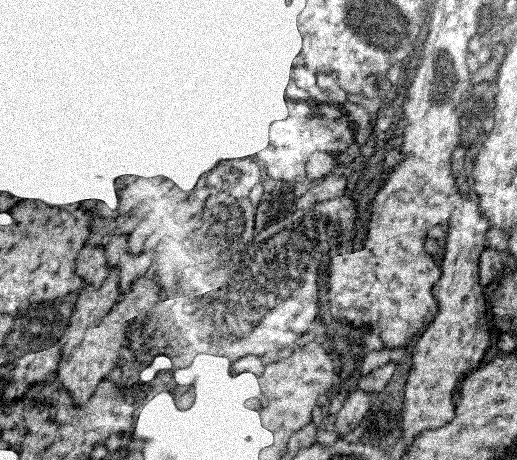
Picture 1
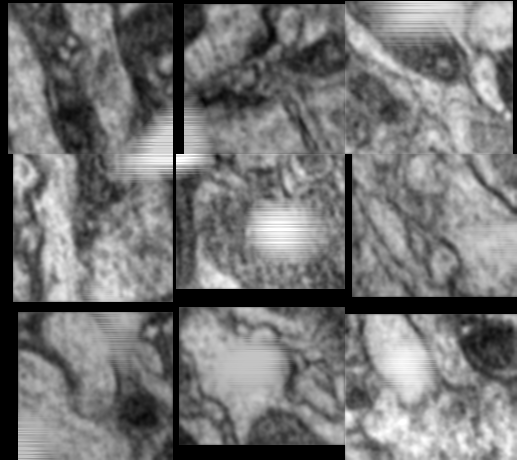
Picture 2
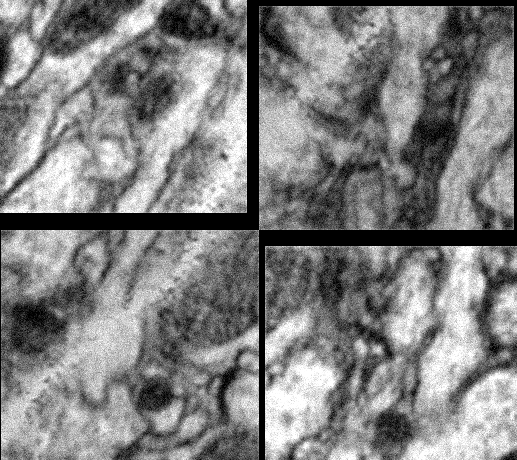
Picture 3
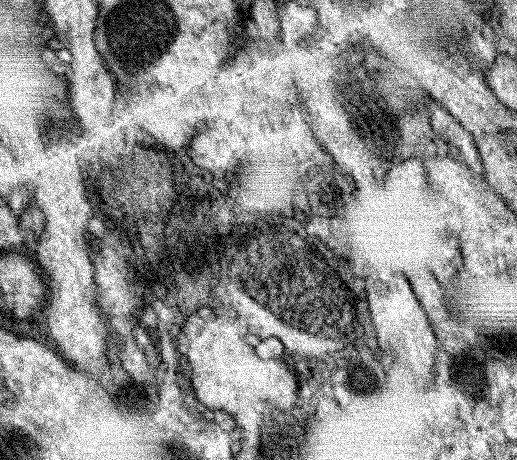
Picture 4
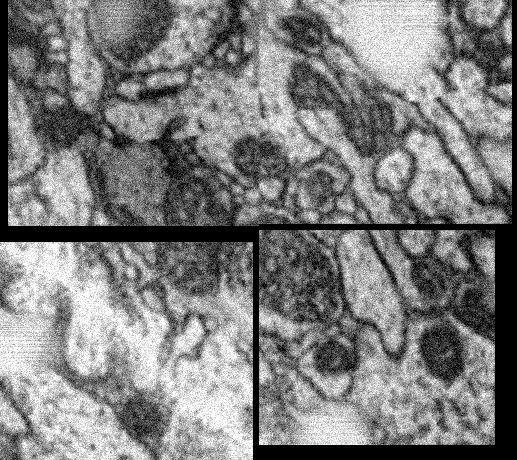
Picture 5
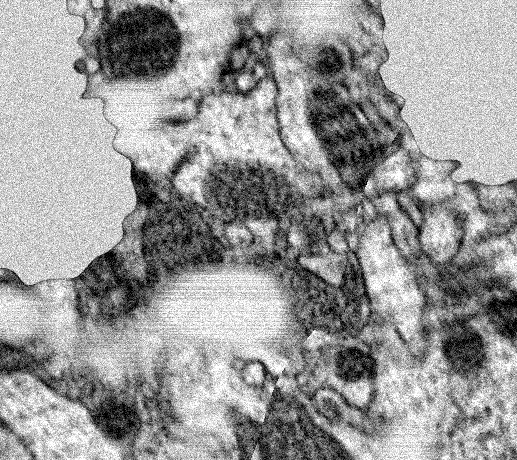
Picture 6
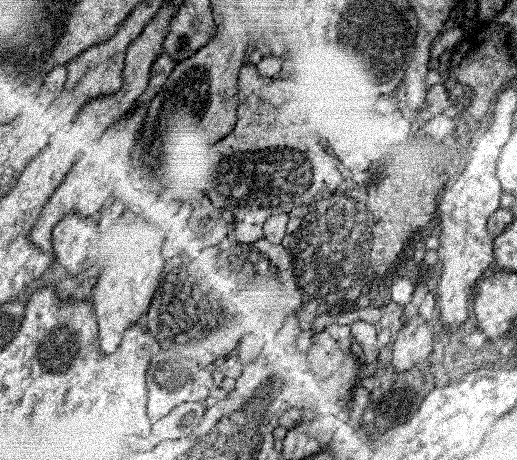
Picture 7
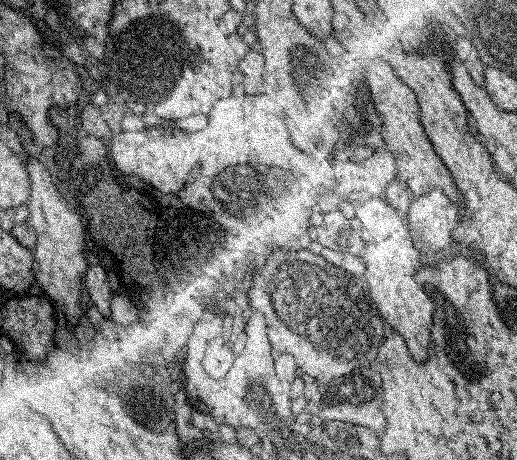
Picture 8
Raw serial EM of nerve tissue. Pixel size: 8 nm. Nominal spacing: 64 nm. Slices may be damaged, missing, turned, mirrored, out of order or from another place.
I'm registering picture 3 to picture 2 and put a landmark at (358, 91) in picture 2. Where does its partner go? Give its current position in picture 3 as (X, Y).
(150, 65)

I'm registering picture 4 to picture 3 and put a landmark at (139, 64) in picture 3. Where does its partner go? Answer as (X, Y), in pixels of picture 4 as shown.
(385, 85)

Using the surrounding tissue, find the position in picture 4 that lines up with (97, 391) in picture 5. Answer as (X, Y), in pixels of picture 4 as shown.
(89, 370)

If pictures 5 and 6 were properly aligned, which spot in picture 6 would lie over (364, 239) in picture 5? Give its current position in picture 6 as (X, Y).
(388, 246)

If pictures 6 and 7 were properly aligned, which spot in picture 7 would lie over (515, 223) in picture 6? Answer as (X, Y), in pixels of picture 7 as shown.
(3, 236)

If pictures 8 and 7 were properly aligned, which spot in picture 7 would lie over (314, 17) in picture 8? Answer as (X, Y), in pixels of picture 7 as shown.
(187, 32)

